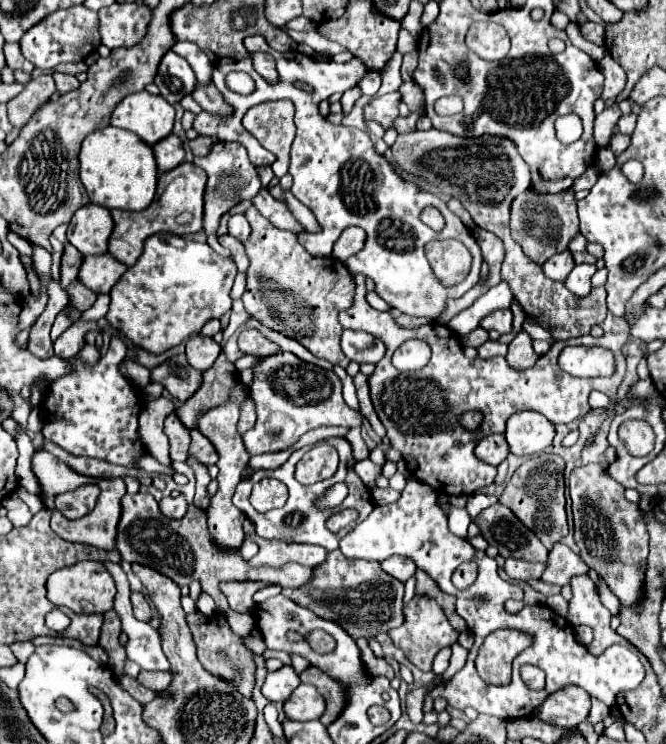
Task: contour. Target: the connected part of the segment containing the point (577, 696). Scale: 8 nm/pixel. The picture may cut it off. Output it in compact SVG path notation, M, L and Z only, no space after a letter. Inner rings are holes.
M567 685L565 689L553 693L537 709L537 717L551 725L571 727L587 719L589 707L591 707L591 697L583 689L575 685Z

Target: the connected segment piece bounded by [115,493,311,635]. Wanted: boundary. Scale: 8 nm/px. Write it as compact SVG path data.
M137 493L137 495L125 495L123 511L117 527L117 549L123 557L123 561L129 563L141 563L147 567L157 569L159 573L171 577L179 587L189 585L193 579L201 583L201 589L207 591L217 605L217 611L227 613L227 621L231 623L231 629L237 635L249 635L255 627L255 619L251 615L239 615L233 609L229 609L225 595L219 589L221 581L271 581L279 583L281 587L299 587L305 581L311 579L311 569L299 563L285 563L283 567L251 567L239 553L227 553L225 549L219 549L219 545L213 545L209 529L207 529L207 513L195 505L189 505L189 511L179 521L169 521L161 515L157 501L149 493Z

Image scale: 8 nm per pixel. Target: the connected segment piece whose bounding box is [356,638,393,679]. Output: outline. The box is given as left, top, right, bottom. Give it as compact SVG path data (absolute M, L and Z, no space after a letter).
M365 638L357 639L356 644L361 650L363 665L367 665L367 673L371 673L371 677L387 677L387 679L393 679L391 665L385 663L385 659L377 659L373 655L373 651L369 649L368 641Z

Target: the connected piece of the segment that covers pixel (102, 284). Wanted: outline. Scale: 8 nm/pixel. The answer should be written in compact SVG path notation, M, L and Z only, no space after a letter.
M111 253L99 257L85 257L79 271L79 281L95 293L109 293L125 271L127 265L111 257Z

